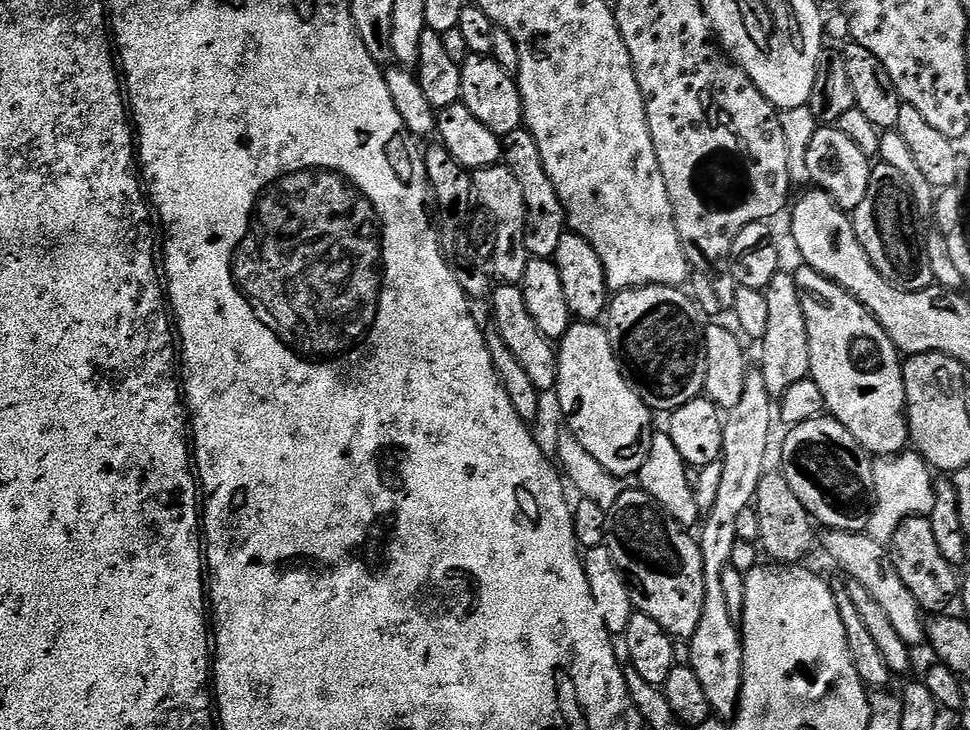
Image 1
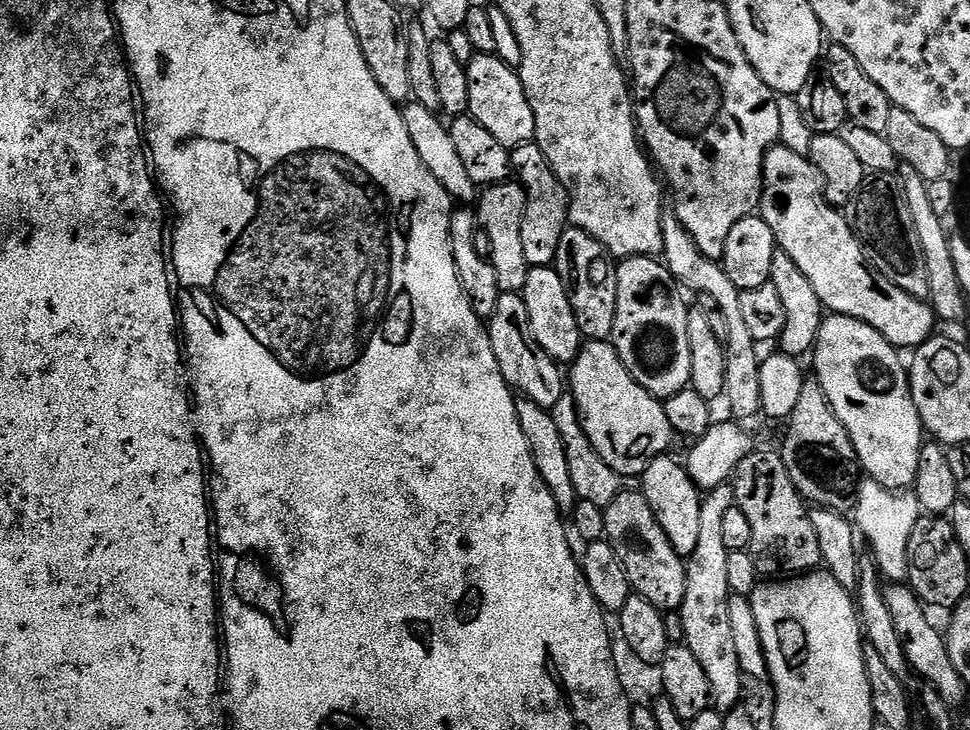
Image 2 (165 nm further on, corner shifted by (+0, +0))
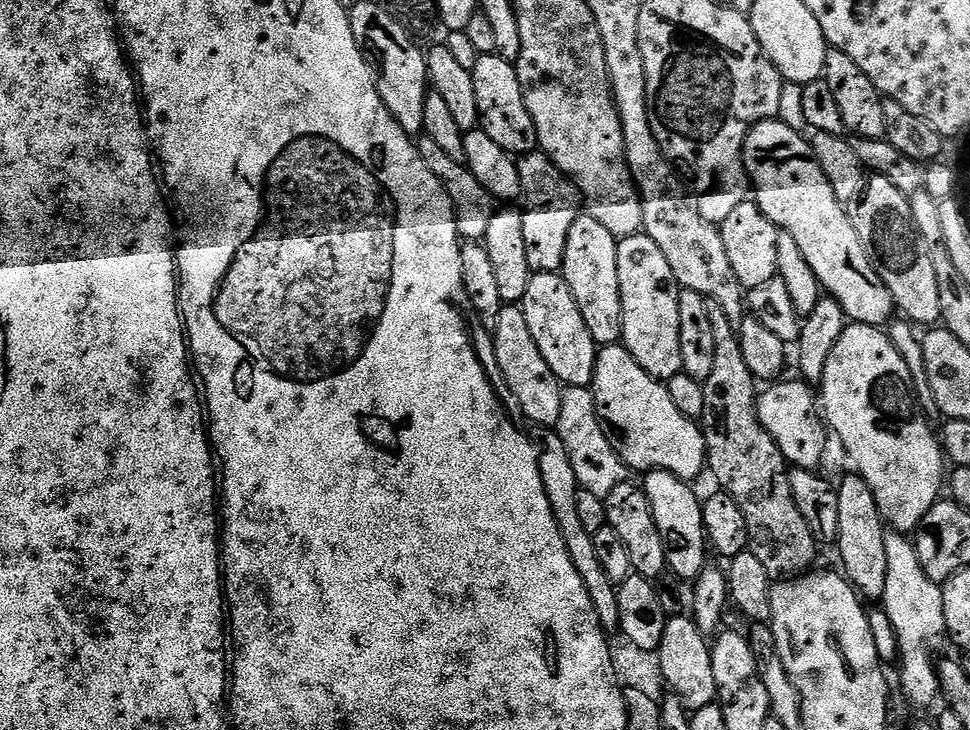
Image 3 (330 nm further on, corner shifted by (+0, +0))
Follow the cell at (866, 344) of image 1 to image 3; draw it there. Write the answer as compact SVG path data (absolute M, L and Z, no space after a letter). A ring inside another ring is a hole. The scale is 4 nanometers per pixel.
M849 323L834 350L830 350L830 362L826 362L824 377L818 385L818 396L822 401L822 415L827 427L834 433L835 439L837 436L844 443L849 458L856 463L855 471L876 496L881 516L895 531L915 533L930 506L941 499L940 487L946 484L946 456L937 429L936 432L932 429L935 428L933 421L925 416L919 405L910 370L902 354L879 327Z

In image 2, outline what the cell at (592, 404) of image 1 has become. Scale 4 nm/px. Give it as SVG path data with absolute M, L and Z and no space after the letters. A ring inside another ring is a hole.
M590 340L570 365L570 394L576 399L586 438L602 462L625 478L643 477L650 462L669 451L674 433L663 403L651 396L626 370L615 346L607 340Z

